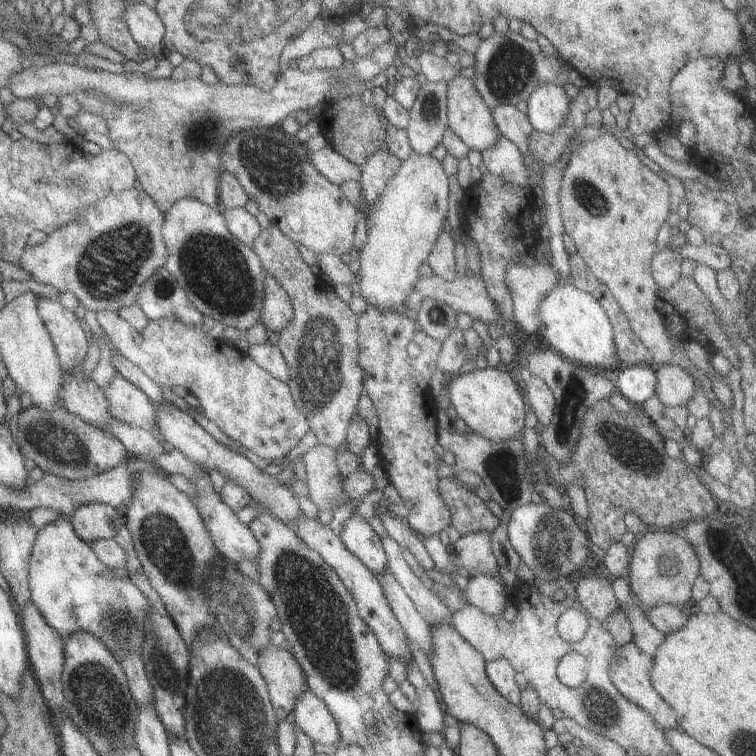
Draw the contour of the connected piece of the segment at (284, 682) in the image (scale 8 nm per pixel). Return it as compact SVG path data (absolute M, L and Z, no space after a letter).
M269 644L259 656L257 668L267 682L267 694L277 722L291 718L295 700L309 690L303 668L295 660L295 656L289 650Z

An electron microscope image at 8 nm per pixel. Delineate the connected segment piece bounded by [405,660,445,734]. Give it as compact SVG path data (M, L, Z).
M411 660L411 664L407 666L407 682L415 688L417 692L417 700L415 700L415 724L417 728L421 730L421 734L427 734L427 732L437 732L437 734L443 734L443 718L445 718L445 712L443 712L443 706L441 706L441 700L439 696L429 688L429 684L421 678L419 670L417 670L417 664Z

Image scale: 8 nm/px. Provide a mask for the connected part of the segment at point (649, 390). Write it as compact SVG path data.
M619 366L613 374L613 382L617 392L625 396L627 402L641 406L647 398L655 394L657 386L657 370L655 366Z

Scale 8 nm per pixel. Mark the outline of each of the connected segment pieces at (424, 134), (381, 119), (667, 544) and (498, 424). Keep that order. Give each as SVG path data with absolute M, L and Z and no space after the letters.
M421 82L405 128L411 150L427 156L447 128L447 82Z
M353 96L347 102L341 100L331 100L321 104L321 114L317 118L317 126L327 142L329 148L333 148L339 156L343 156L347 162L361 166L369 156L375 152L385 152L385 136L387 136L387 126L389 122L385 116L371 106L365 106L359 96Z
M647 530L643 536L635 540L635 544L629 548L629 592L631 598L643 608L655 608L655 606L677 606L683 608L683 604L691 598L691 586L695 578L699 578L699 560L693 550L693 546L685 540L675 536L673 530Z
M487 366L485 370L455 374L447 380L449 380L447 394L451 406L455 408L457 418L461 418L467 424L469 432L479 434L491 442L509 442L521 436L525 404L517 392L519 386L513 384L509 372L499 372L493 366Z

